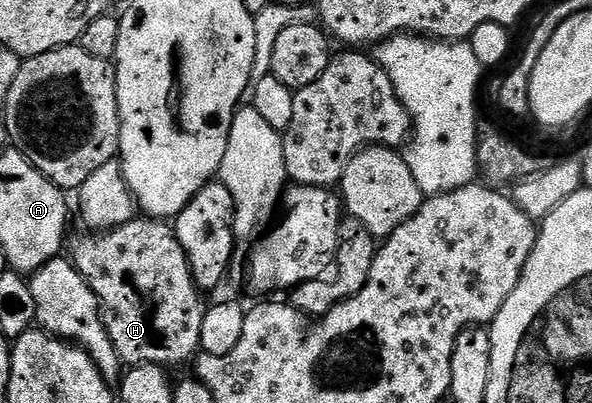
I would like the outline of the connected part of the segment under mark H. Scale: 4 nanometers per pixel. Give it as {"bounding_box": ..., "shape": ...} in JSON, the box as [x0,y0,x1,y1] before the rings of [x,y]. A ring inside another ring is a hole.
{"bounding_box":[69,215,208,367],"shape":[[[139,215],[136,216],[135,220],[125,223],[121,227],[100,232],[98,236],[87,236],[91,237],[81,238],[80,241],[72,247],[71,253],[69,249],[69,257],[75,268],[78,269],[79,274],[89,283],[93,295],[97,295],[99,307],[103,315],[103,326],[109,331],[109,339],[117,351],[120,362],[127,367],[134,367],[136,365],[157,365],[160,367],[168,367],[167,365],[183,365],[186,361],[187,364],[194,362],[197,354],[200,352],[199,344],[201,343],[201,325],[205,323],[208,302],[206,300],[203,301],[204,294],[201,292],[199,284],[193,279],[191,268],[189,267],[189,259],[185,255],[185,251],[177,239],[174,228],[172,228],[166,220]]]}

